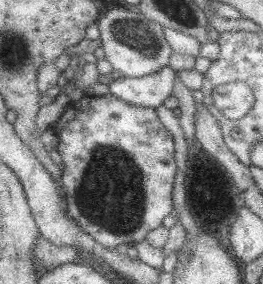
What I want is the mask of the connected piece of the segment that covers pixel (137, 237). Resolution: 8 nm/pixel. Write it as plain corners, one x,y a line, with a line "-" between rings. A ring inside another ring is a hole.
113,94
104,96
85,96
79,101
71,101
66,107
64,113
59,120
53,124
55,131
61,138
57,150
60,152
63,164
64,173
61,185
64,187
66,193
66,202
69,210
69,215
73,217
89,235
93,235
95,240
107,247
108,249
115,249
119,244
138,244
147,238
147,234
159,226
163,226
163,220
173,212
173,190
175,190
175,178
177,178
177,160
175,160
175,140
173,134
165,128
165,124
159,120
159,114
155,108
145,108
145,106
137,106
128,104
117,98

